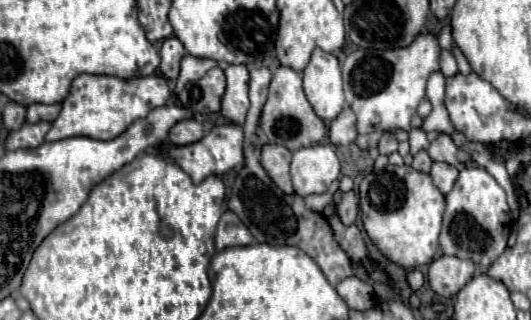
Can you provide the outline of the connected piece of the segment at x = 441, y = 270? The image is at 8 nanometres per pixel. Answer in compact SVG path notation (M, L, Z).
M442 255L430 263L428 281L440 297L454 297L472 279L474 273L476 265L472 261Z

